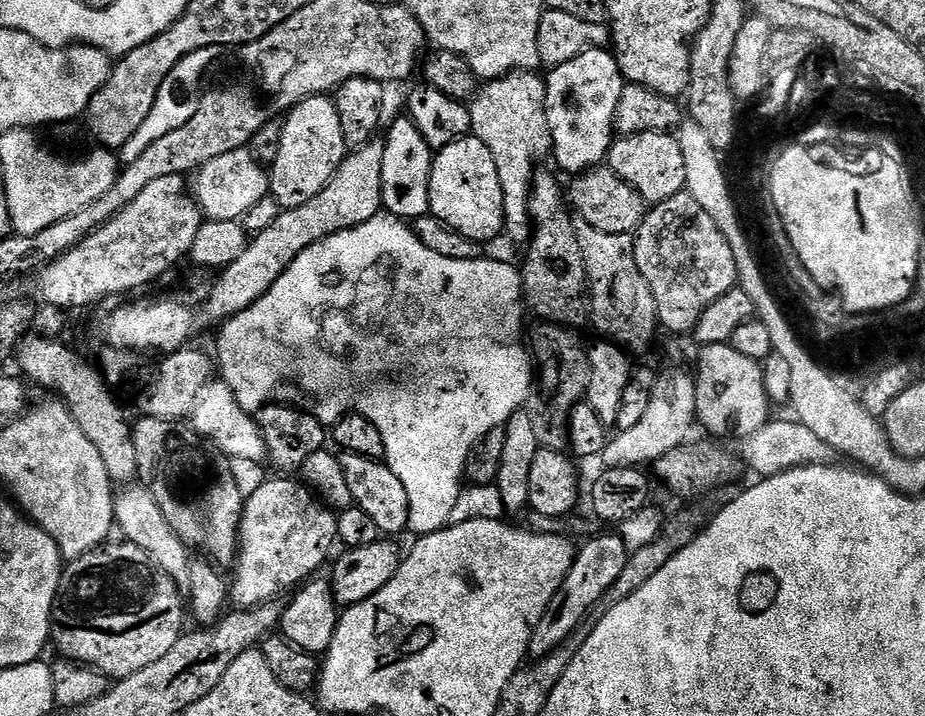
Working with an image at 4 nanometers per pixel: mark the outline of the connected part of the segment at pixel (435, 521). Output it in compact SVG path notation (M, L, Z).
M375 216L370 218L370 222L362 222L362 226L342 230L302 250L302 254L298 254L298 258L294 258L294 262L286 266L278 282L274 282L274 286L270 286L270 290L266 290L266 294L258 298L258 302L254 302L237 316L223 321L221 328L224 329L216 340L216 352L214 351L218 376L232 391L242 410L255 414L268 404L286 404L304 409L326 426L337 424L349 412L356 412L378 426L378 434L382 434L384 443L384 460L388 468L398 474L398 479L402 481L402 486L406 486L406 494L410 498L407 531L416 532L417 537L429 536L431 532L448 527L450 510L453 510L462 489L464 467L470 450L485 436L503 429L508 419L529 403L534 392L534 364L522 339L526 332L526 301L521 269L517 265L515 268L512 264L487 258L442 258L442 254L422 246L415 231L399 216Z

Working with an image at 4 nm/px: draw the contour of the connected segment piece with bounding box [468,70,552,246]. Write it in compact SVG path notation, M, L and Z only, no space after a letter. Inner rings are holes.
M517 70L496 80L481 83L476 95L468 104L468 113L472 123L471 135L479 138L490 150L494 166L498 166L498 182L502 182L504 195L504 232L516 244L527 245L532 239L533 227L528 203L532 197L532 178L537 171L536 160L549 159L552 151L552 139L546 122L546 80L543 75L532 70Z

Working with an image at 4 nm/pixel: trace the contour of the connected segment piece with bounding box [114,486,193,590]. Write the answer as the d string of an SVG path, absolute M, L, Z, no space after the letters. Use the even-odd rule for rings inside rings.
M128 486L114 500L114 524L117 529L124 531L123 539L129 544L146 550L152 563L160 568L176 583L177 588L184 590L188 587L188 571L193 557L188 556L189 545L185 544L173 524L166 522L162 510L158 510L158 502L154 502L154 494L143 486Z

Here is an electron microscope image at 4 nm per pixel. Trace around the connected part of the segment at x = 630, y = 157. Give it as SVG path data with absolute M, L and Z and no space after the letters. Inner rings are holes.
M643 132L613 139L606 164L614 174L618 174L618 178L634 186L649 206L666 202L686 188L686 161L682 158L682 146L675 135L667 132Z

